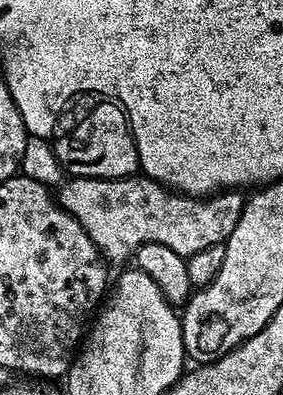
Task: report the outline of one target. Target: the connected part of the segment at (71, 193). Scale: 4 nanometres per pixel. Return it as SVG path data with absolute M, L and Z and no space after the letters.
M141 173L123 179L70 177L65 181L62 188L57 188L58 202L80 221L90 240L111 264L129 260L145 243L168 245L168 249L184 257L200 253L200 249L208 249L208 245L225 244L232 229L236 229L236 221L240 221L247 200L238 189L205 197L183 195Z

